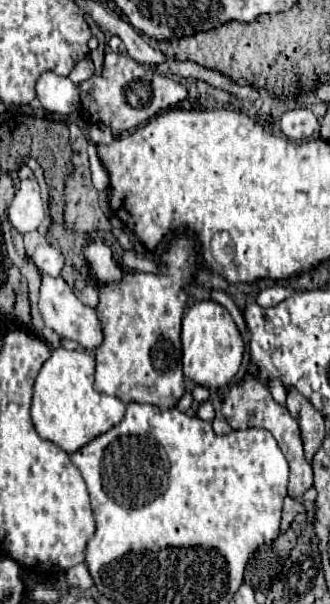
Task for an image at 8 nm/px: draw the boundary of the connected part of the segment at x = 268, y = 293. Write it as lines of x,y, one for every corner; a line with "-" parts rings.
276,283
273,286
266,287
261,290
261,292
258,294
256,302
261,307
266,308
280,303
284,299
292,296
293,293
294,292
290,288
285,287
280,283

